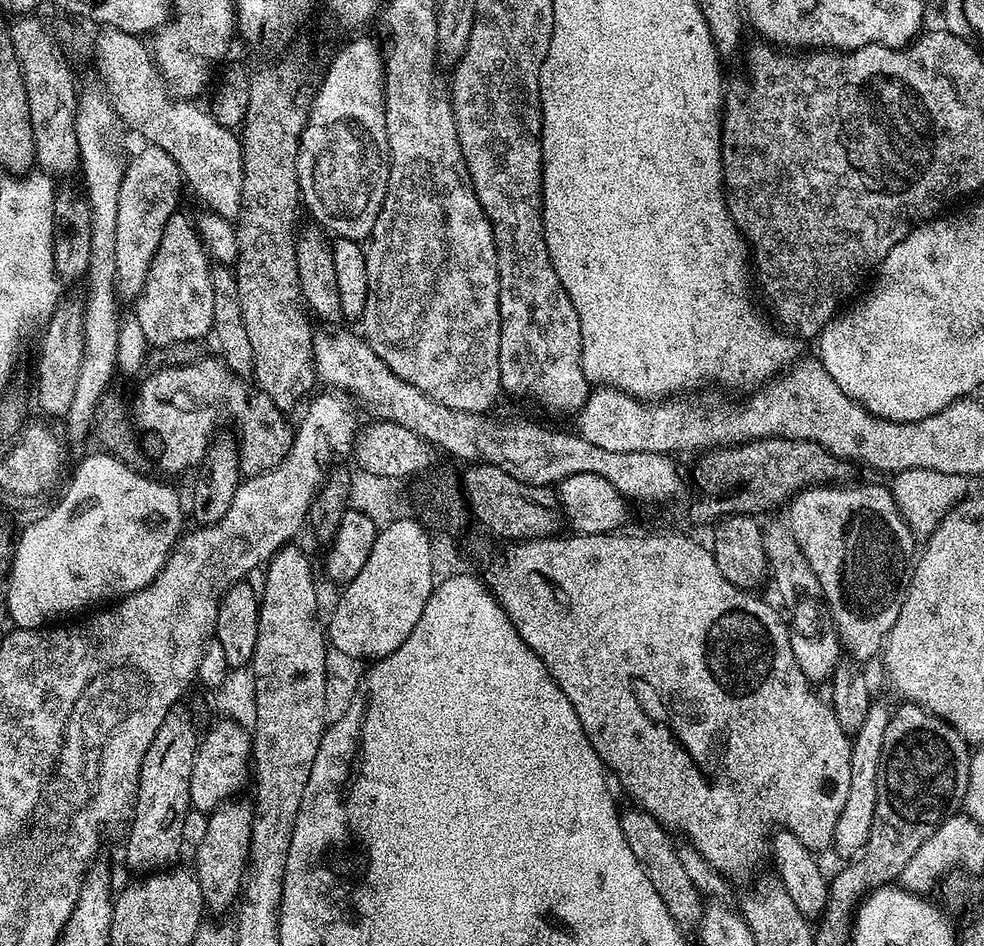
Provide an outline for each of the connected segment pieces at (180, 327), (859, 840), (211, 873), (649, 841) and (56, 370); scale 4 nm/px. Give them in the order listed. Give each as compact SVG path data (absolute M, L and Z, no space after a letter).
M177 210L168 220L164 228L161 244L153 256L152 265L145 276L145 284L139 296L134 300L134 315L145 334L149 345L180 344L183 340L196 340L213 331L212 315L214 314L214 290L211 289L210 256L201 243L200 235L194 227L193 221L188 221Z
M880 702L873 703L872 709L866 714L866 722L862 722L862 730L858 730L851 737L850 794L838 818L838 826L834 830L832 840L835 851L838 850L842 855L848 856L844 858L855 857L870 838L870 826L874 822L874 806L878 802L878 770L880 769L882 742L886 738L889 715L889 709L884 709Z
M242 798L223 801L208 816L208 827L202 842L195 845L196 864L194 871L198 878L198 886L202 886L202 898L209 909L224 912L237 903L234 890L242 890L246 879L246 861L250 842L252 841L253 805Z
M628 806L625 812L619 813L620 831L628 840L628 850L634 854L637 865L646 870L646 878L650 878L652 889L658 890L660 901L666 902L667 908L676 923L685 930L695 929L700 923L702 896L686 874L685 867L678 860L677 845L672 842L669 829L659 824L650 813L643 808Z
M79 295L63 297L43 329L45 332L40 340L36 362L38 376L34 396L36 404L39 404L41 410L50 416L64 418L70 410L70 403L74 397L78 372L84 360L84 303Z

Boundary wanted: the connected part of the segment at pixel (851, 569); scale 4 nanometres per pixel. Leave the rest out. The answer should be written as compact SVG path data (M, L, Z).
M878 484L813 485L792 497L787 505L786 525L814 572L830 609L833 627L841 645L858 660L868 660L881 651L888 632L896 625L902 602L908 596L914 561L918 556L918 540L912 535L899 512L889 487Z

